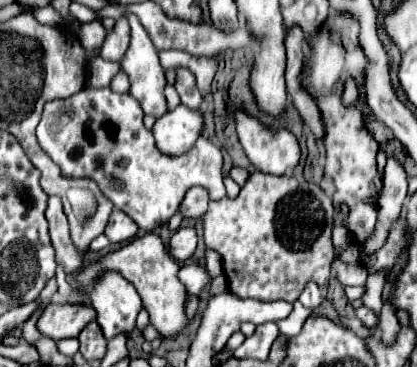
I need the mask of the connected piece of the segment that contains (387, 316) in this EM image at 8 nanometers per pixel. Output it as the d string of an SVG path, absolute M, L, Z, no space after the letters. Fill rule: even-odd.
M391 301L383 303L383 307L381 307L381 323L379 323L379 327L381 327L383 341L385 341L387 345L393 345L395 339L397 339L397 333L399 333L399 329L401 329L401 323L399 323L399 319L395 317L395 305L393 305Z

